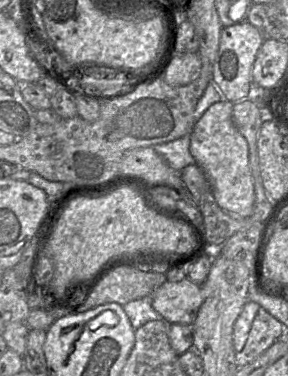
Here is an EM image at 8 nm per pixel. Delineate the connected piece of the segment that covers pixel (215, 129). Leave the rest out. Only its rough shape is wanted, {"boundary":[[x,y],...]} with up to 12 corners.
{"boundary":[[229,100],[192,129],[190,153],[219,207],[253,213],[248,142]]}

